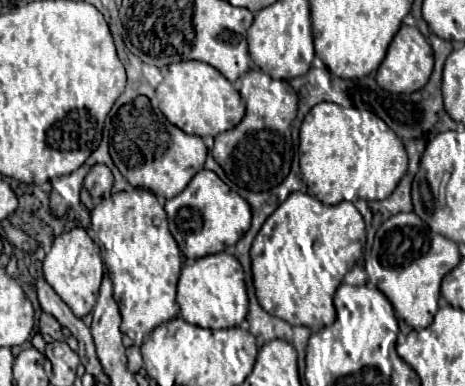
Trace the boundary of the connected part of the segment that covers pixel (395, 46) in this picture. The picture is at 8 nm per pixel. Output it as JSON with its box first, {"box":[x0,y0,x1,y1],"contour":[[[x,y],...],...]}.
{"box":[376,25,434,93],"contour":[[[402,25],[388,47],[384,61],[378,67],[376,83],[390,93],[412,93],[426,85],[426,81],[430,79],[432,67],[434,67],[434,55],[428,41],[422,37],[422,33],[416,27]]]}

